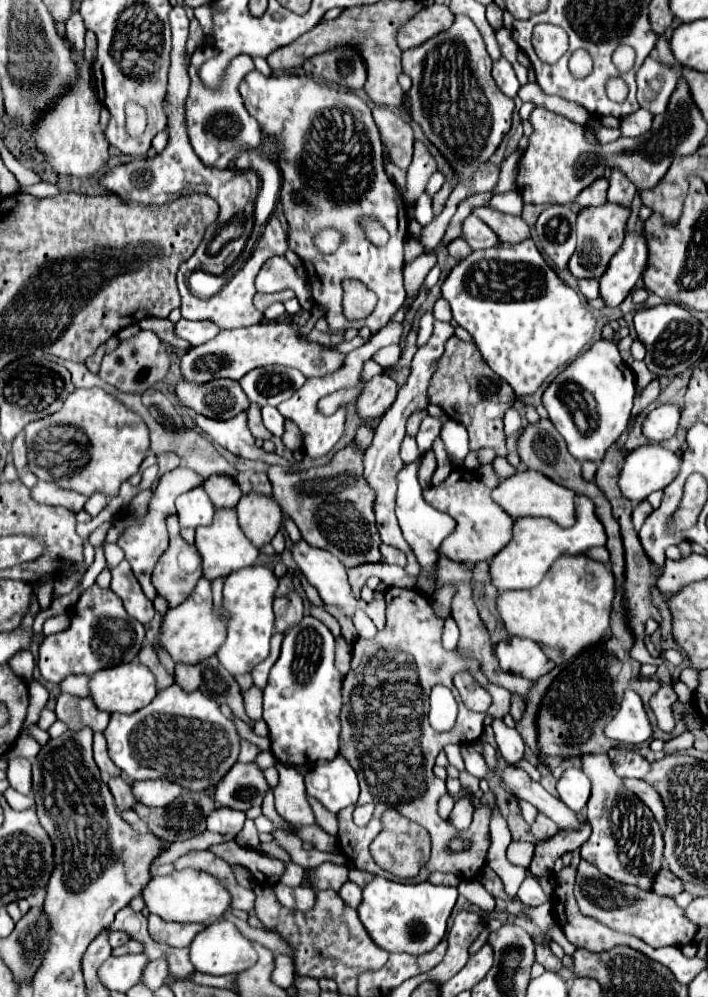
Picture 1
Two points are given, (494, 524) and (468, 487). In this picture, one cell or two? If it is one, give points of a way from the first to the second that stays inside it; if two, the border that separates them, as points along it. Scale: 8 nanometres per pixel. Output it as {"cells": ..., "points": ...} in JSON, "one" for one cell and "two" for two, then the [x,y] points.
{"cells":"one","points":[[478,508]]}

